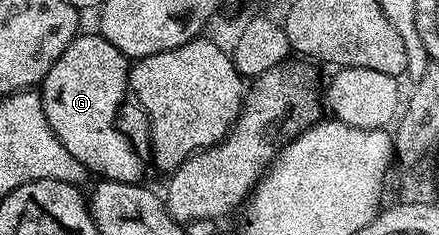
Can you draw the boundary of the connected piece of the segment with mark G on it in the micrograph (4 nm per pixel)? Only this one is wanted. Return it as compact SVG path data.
M101 33L93 34L75 35L68 49L60 53L60 61L56 61L56 65L52 65L52 69L48 69L48 73L42 79L40 94L44 105L44 117L48 117L48 125L60 141L60 145L64 145L64 149L68 149L68 153L72 153L72 157L76 157L76 161L80 161L80 165L84 165L87 172L94 174L95 171L102 179L136 183L143 178L142 159L114 124L126 95L128 99L131 64L126 56L120 53L120 49L116 49L116 45L109 43Z

